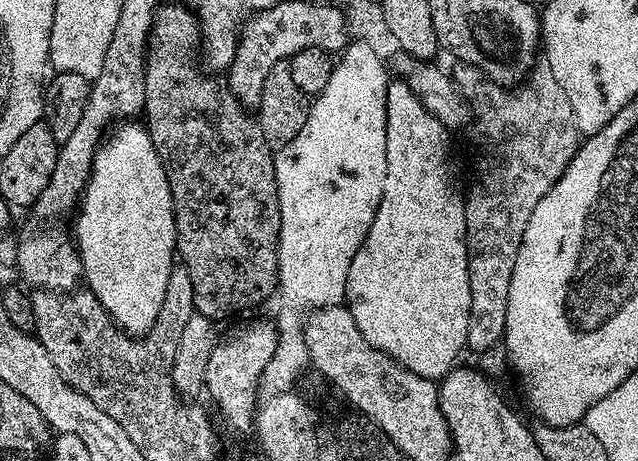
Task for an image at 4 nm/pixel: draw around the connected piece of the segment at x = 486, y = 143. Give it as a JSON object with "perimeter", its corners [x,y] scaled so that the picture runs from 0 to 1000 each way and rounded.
{"perimeter":[[[718,134],[708,152],[712,180],[721,191],[724,210],[734,217],[741,262],[749,265],[749,354],[743,360],[743,397],[737,403],[737,414],[729,414],[730,434],[730,536],[734,538],[734,625],[737,627],[737,692],[734,694],[734,729],[730,731],[732,753],[746,766],[755,768],[760,759],[768,759],[774,748],[785,744],[793,729],[793,696],[796,694],[796,625],[803,616],[803,581],[809,581],[809,547],[815,547],[815,529],[821,521],[821,495],[828,495],[828,475],[834,471],[834,458],[846,434],[853,434],[856,419],[865,410],[878,382],[890,364],[890,356],[898,347],[900,334],[909,315],[909,293],[906,271],[897,252],[897,223],[890,219],[890,208],[878,182],[871,182],[871,165],[865,165],[861,143],[854,139],[839,141],[831,154],[821,182],[813,182],[804,191],[785,187],[782,178],[774,178],[763,161],[752,156],[740,139]]]}

